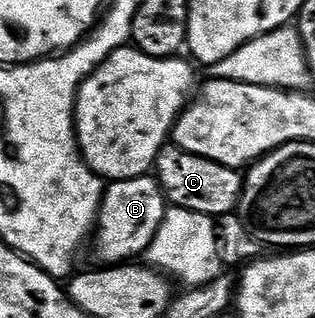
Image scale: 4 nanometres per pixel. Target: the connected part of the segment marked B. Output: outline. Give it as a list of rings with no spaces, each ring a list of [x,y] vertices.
[[[151,174],[109,182],[104,188],[104,200],[100,202],[100,215],[94,228],[94,243],[96,239],[96,255],[100,258],[99,262],[104,265],[124,265],[135,260],[132,259],[135,255],[143,256],[148,250],[150,241],[154,241],[165,214],[164,190],[160,187],[160,180]]]

